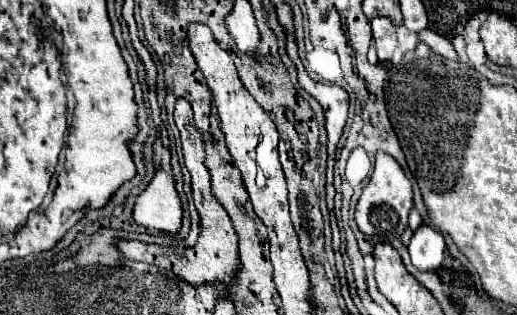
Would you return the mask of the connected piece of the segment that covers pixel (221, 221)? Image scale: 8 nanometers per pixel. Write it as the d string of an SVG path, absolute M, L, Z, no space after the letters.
M176 99L174 103L174 123L180 131L182 139L182 153L184 153L184 165L192 177L192 199L196 209L200 209L200 235L194 247L180 249L172 245L150 245L134 239L114 239L114 247L128 259L134 261L146 261L164 269L172 269L178 277L188 281L190 285L202 285L202 283L214 283L214 281L224 281L228 283L232 275L238 271L240 261L238 261L238 237L232 227L230 217L222 209L222 205L216 201L216 197L210 191L210 175L204 167L204 145L202 137L194 127L194 117L192 117L192 107L186 103L186 99Z

